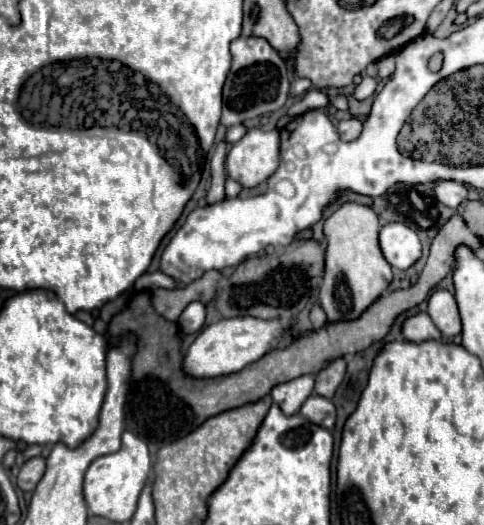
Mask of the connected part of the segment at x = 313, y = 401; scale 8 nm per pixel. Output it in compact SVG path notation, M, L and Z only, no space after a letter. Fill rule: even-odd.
M313 394L307 398L307 402L301 406L301 414L317 424L317 426L323 426L327 430L333 430L335 428L335 420L337 420L337 410L333 406L331 400L319 396L319 394Z

